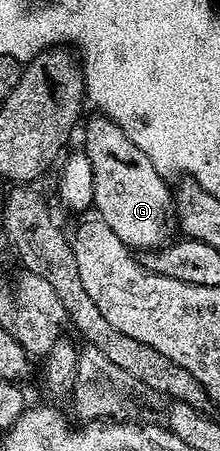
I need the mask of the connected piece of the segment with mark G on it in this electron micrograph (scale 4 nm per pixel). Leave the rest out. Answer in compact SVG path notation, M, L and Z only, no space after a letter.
M96 115L85 125L85 145L83 151L91 163L93 172L93 204L97 209L96 216L123 243L134 251L148 251L166 244L169 233L169 221L171 225L171 210L175 205L175 197L165 186L166 178L131 143L129 136L110 119L108 115Z

